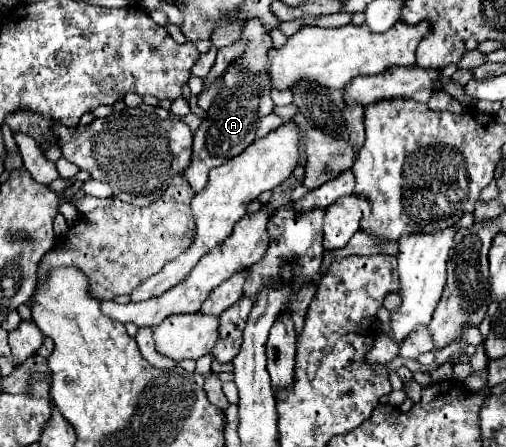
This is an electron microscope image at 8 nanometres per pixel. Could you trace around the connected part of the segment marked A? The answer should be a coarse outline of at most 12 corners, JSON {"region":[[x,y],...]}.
{"region":[[258,19],[246,21],[240,69],[194,133],[184,173],[194,193],[208,171],[252,145],[274,107],[264,81],[272,47]]}

